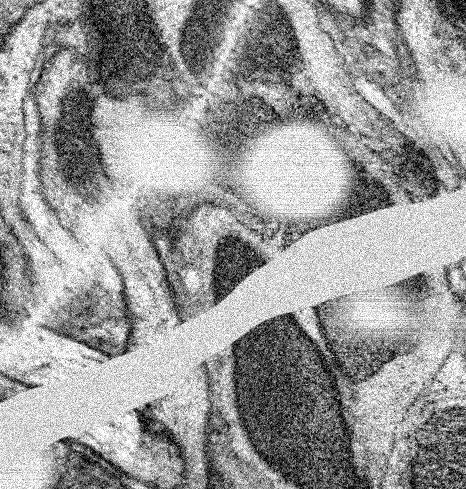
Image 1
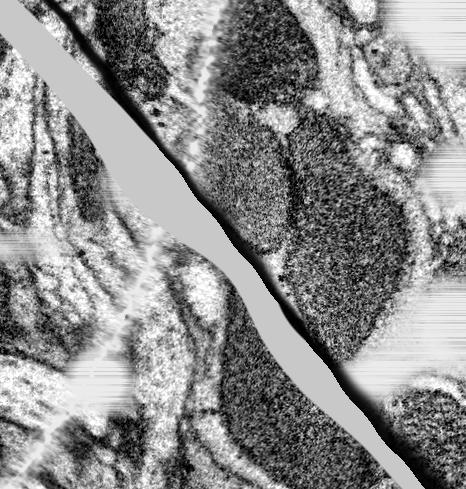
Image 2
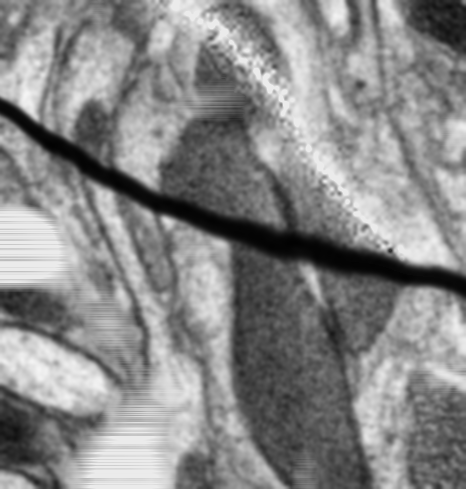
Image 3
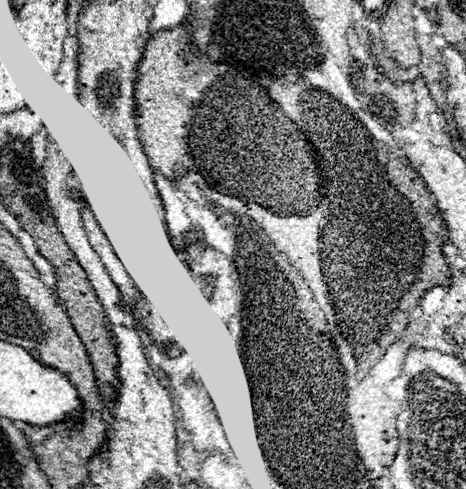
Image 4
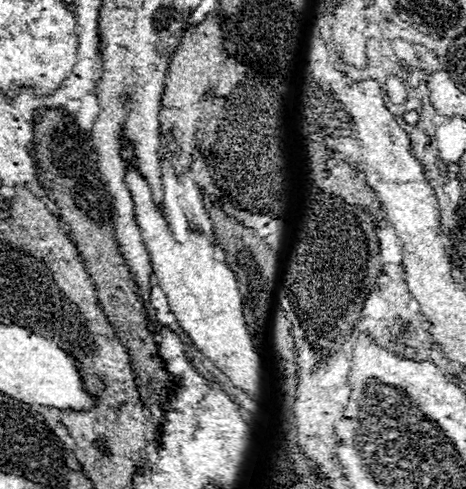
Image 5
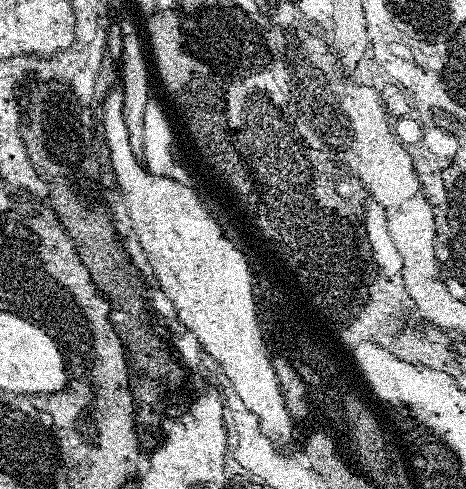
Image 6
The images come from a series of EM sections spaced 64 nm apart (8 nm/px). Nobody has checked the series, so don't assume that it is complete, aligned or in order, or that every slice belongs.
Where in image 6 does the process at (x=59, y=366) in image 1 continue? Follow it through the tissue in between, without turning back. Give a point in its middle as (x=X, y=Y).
(x=13, y=356)

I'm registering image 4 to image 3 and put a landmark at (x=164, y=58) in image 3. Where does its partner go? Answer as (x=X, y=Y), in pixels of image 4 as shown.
(x=173, y=31)

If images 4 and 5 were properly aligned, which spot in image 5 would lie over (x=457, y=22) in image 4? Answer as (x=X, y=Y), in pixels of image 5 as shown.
(x=413, y=35)

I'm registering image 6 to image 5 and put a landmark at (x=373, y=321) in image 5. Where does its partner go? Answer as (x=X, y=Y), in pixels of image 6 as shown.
(x=376, y=337)

